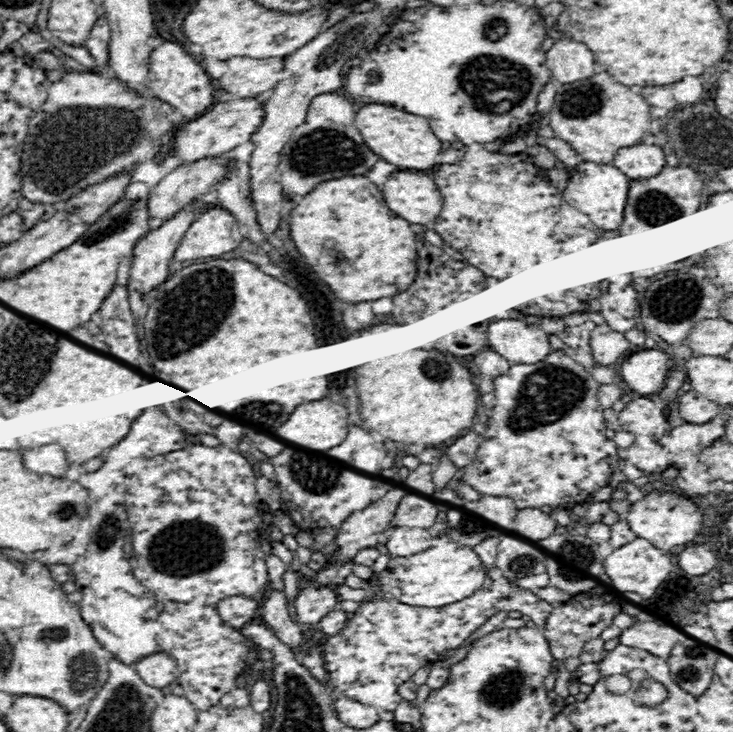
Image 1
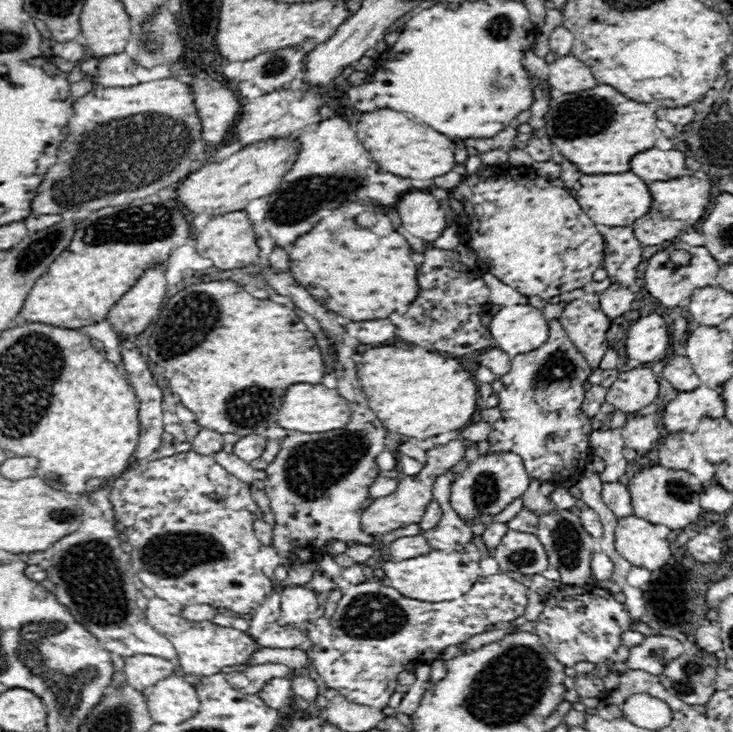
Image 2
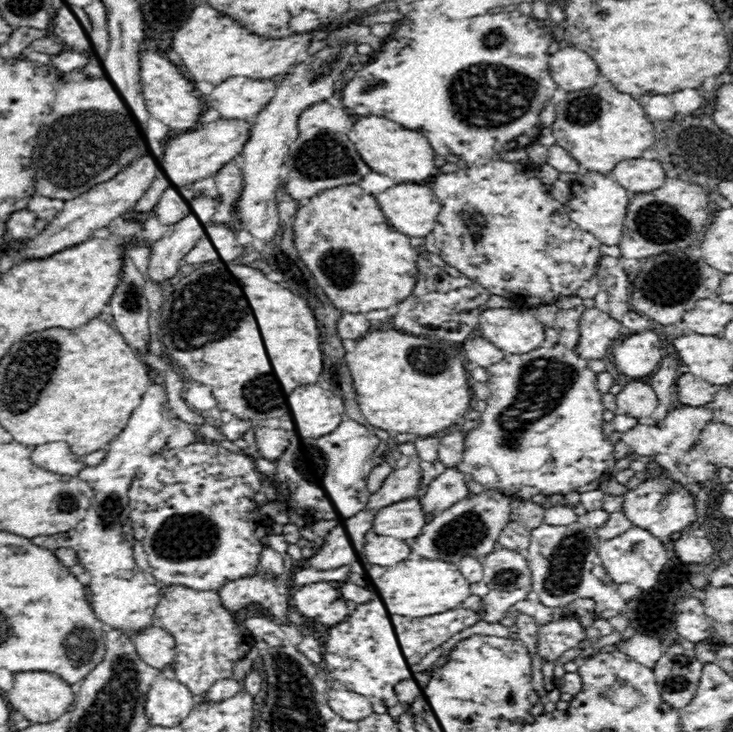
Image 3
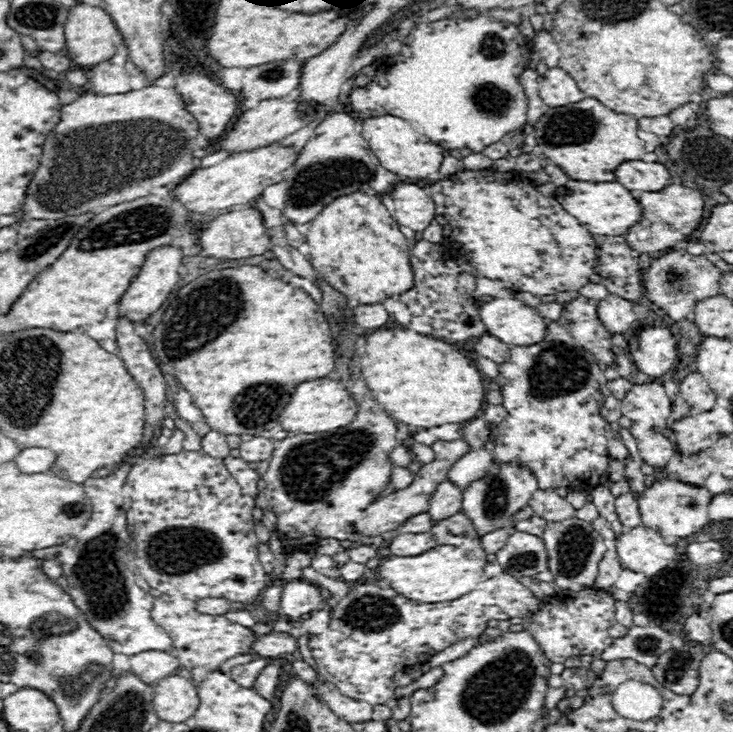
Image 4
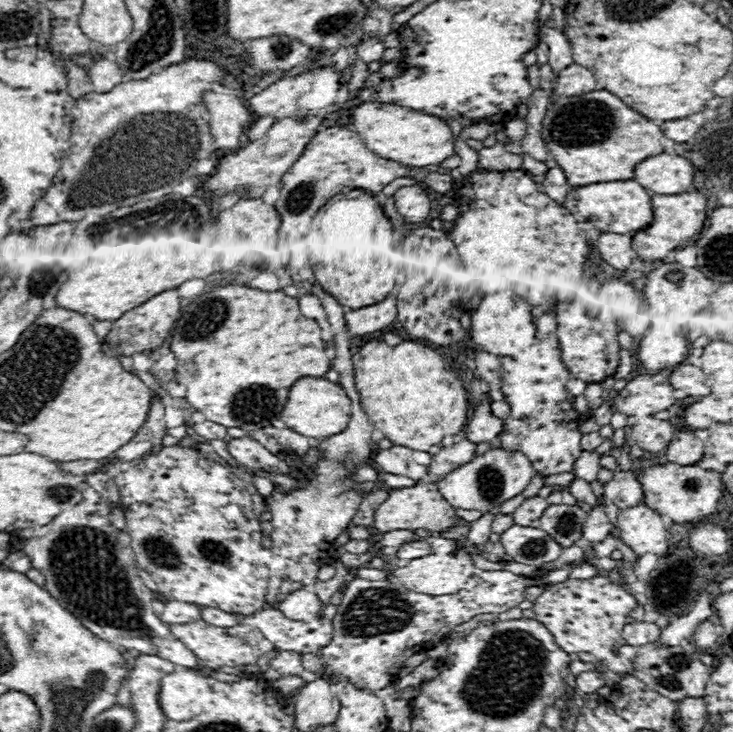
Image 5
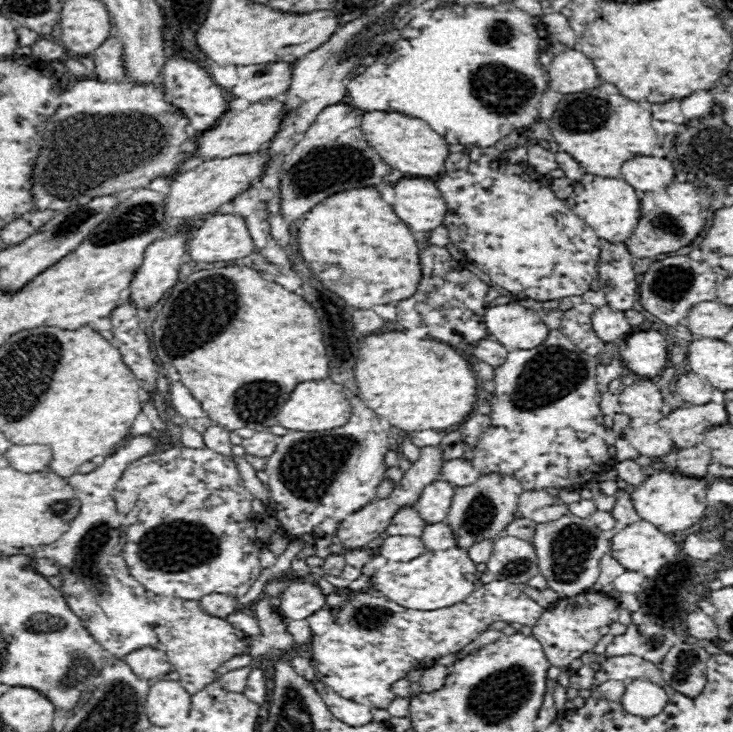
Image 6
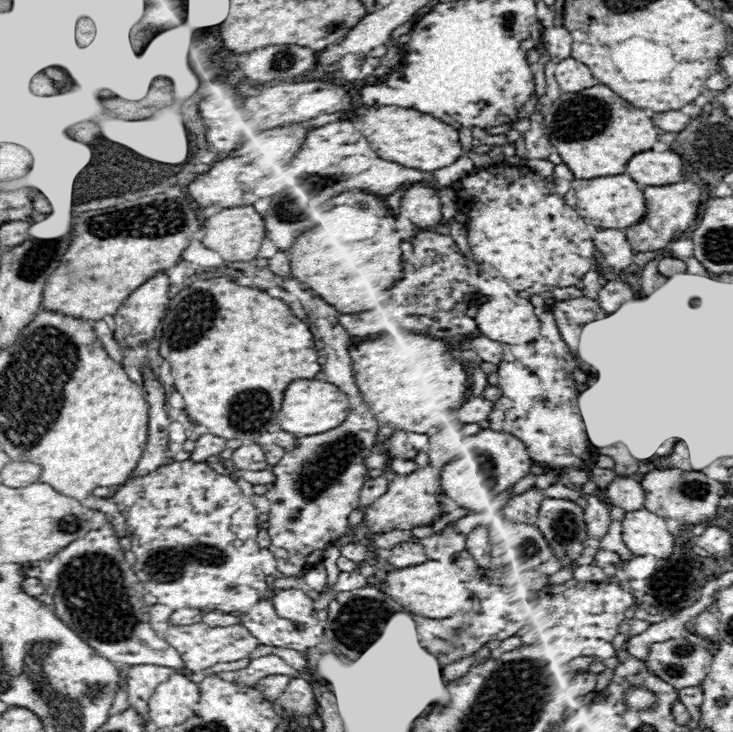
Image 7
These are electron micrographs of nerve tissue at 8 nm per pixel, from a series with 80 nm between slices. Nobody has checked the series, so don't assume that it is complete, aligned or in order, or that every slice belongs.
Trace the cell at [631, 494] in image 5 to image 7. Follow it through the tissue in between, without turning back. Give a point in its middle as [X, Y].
[627, 493]

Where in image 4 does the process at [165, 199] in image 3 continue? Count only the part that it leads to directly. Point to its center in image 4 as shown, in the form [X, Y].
[241, 179]

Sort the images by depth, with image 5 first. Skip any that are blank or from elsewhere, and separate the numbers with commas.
5, 7, 2, 4, 6, 1, 3

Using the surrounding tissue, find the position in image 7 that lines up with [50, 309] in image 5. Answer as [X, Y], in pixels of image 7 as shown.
[44, 302]

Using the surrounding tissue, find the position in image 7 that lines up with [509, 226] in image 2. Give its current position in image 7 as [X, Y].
[503, 220]

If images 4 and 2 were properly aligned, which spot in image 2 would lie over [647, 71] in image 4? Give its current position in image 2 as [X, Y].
[668, 54]

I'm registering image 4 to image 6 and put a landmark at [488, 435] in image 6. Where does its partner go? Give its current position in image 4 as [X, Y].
[502, 432]

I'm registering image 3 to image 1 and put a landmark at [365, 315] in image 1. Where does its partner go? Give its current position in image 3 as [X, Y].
[363, 325]

